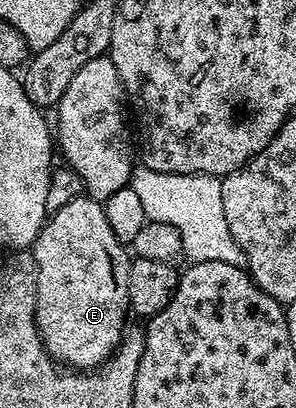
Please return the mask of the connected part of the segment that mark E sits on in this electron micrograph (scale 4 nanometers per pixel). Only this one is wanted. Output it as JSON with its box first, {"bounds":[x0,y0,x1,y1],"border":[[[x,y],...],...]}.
{"bounds":[31,195,130,371],"border":[[[82,195],[66,206],[60,207],[46,220],[41,227],[41,234],[31,246],[31,252],[37,264],[37,329],[41,333],[41,342],[45,345],[46,351],[53,356],[53,360],[71,369],[78,371],[93,371],[98,365],[104,363],[110,357],[113,350],[121,343],[122,336],[127,328],[125,313],[129,309],[129,296],[127,295],[127,275],[129,274],[130,254],[126,246],[122,245],[119,239],[115,239],[115,231],[107,224],[105,206],[100,201],[93,200],[88,195]]]}

